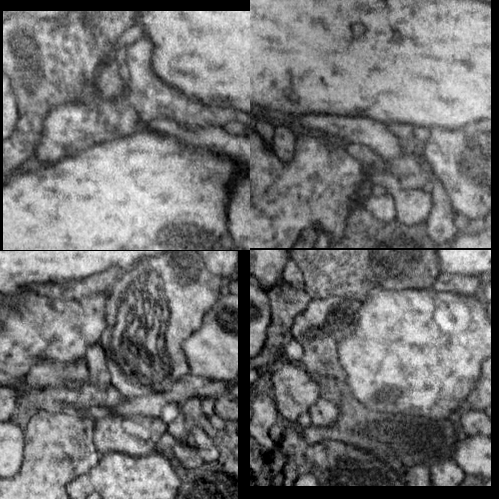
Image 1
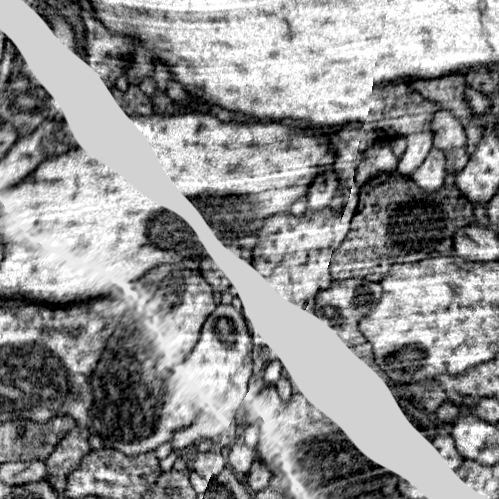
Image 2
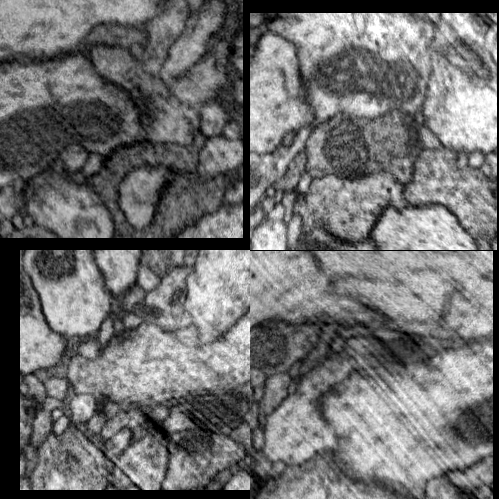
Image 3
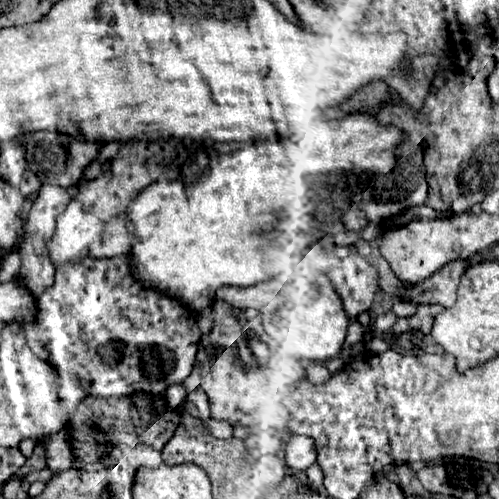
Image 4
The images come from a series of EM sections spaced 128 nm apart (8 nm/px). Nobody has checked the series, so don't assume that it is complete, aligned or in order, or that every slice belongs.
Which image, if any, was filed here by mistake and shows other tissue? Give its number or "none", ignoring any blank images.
none

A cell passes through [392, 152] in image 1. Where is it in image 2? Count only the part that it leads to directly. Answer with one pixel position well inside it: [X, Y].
[447, 134]

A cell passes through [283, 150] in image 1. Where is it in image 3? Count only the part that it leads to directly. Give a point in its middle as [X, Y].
[74, 158]

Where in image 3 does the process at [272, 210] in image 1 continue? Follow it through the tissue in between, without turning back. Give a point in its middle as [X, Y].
[81, 222]

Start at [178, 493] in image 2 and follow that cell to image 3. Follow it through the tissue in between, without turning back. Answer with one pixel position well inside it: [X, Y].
[69, 464]

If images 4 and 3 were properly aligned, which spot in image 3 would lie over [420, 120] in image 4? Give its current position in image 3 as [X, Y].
[137, 42]

